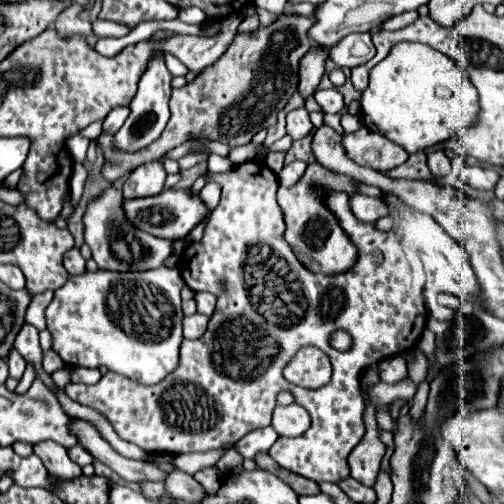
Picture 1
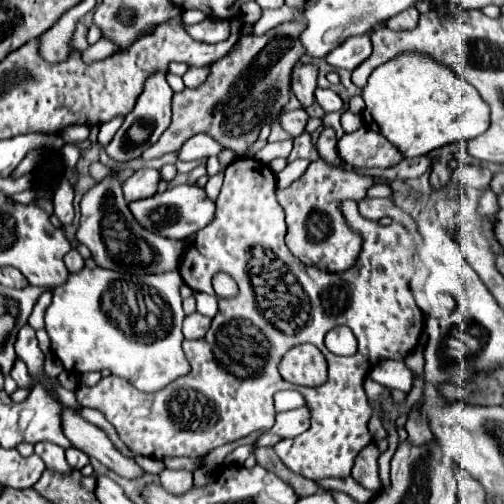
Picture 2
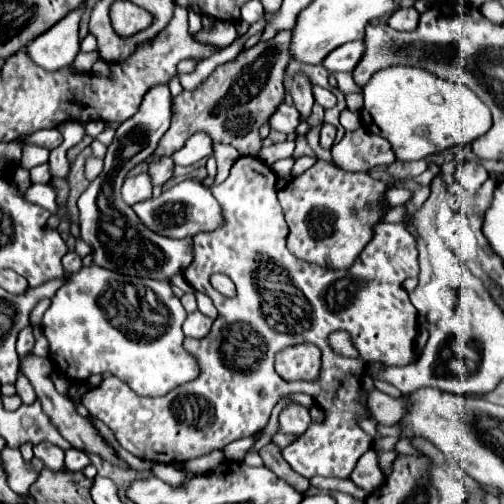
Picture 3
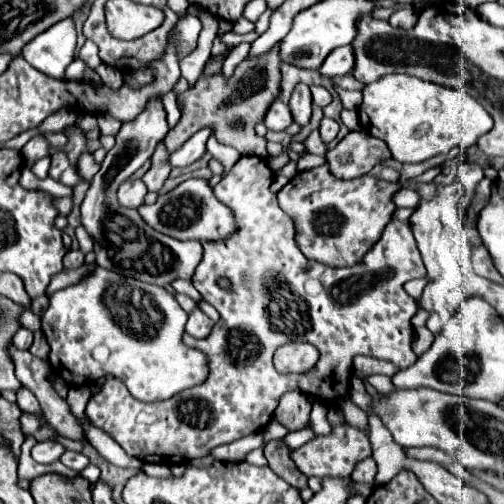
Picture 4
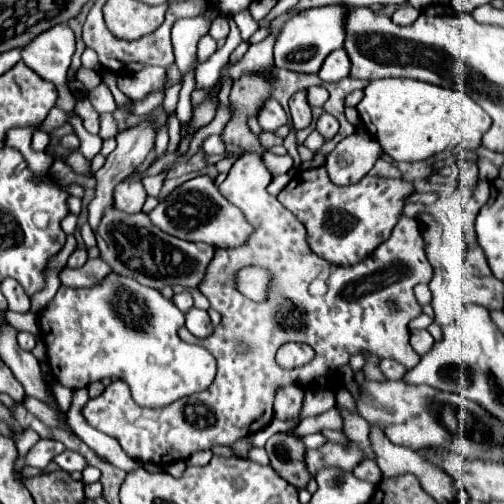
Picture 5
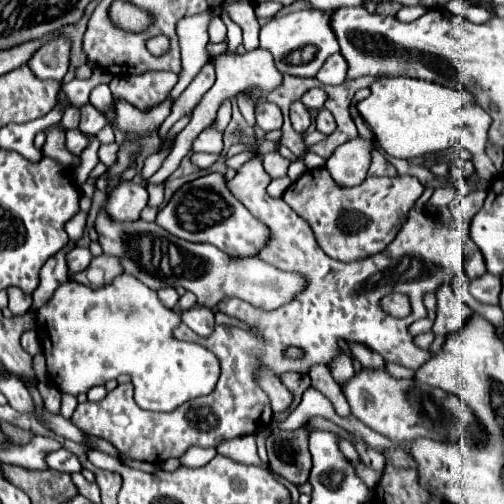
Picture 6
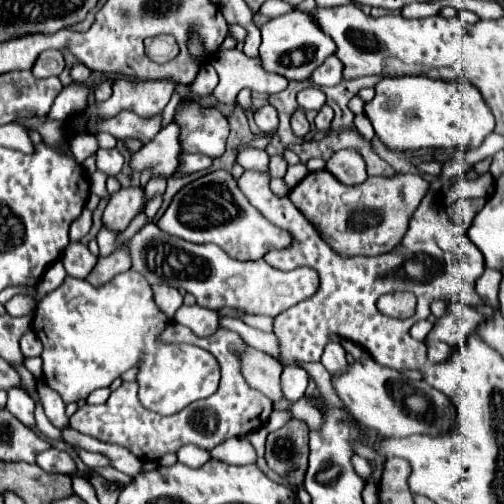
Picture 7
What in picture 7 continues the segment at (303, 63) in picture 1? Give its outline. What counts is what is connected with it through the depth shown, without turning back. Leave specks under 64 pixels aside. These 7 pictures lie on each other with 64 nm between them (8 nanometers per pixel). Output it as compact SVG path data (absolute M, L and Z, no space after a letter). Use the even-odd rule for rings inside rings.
M296 110L294 116L292 116L292 130L298 138L304 138L308 132L310 132L310 124L304 116L304 110Z

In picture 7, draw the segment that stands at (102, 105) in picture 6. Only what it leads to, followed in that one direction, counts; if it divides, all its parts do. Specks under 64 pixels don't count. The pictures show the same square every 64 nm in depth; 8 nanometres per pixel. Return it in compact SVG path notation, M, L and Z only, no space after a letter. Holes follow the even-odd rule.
M108 78L104 82L100 82L96 88L94 88L94 98L96 100L108 100L108 96L112 96L112 84L114 84L114 78Z

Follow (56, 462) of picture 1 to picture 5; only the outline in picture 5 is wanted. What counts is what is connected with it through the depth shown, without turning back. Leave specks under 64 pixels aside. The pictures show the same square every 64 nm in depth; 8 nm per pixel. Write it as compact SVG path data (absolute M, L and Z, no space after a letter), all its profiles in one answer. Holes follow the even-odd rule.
M40 438L26 454L18 454L16 468L22 470L24 466L32 466L32 468L44 470L50 464L52 456L56 456L62 450L64 450L64 444L62 442L48 440L48 438Z

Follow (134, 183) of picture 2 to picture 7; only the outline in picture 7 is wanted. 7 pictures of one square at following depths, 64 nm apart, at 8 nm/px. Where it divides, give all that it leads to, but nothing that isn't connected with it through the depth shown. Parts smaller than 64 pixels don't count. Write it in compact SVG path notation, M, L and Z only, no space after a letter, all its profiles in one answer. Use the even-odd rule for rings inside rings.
M122 188L120 192L112 194L104 216L102 216L102 224L104 228L122 234L128 224L134 220L134 216L138 214L140 206L142 206L142 198L144 198L144 190L142 188Z

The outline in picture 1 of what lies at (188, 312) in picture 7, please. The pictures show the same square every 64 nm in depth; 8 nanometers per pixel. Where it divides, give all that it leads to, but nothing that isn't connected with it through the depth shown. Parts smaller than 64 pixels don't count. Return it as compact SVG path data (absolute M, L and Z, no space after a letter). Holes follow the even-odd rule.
M198 312L192 316L186 316L184 318L184 338L188 338L188 340L200 338L208 328L208 320L210 320L208 316L198 314Z

